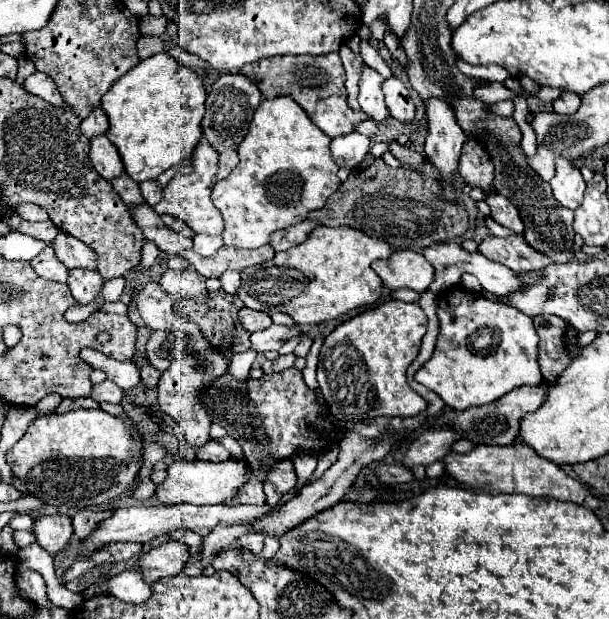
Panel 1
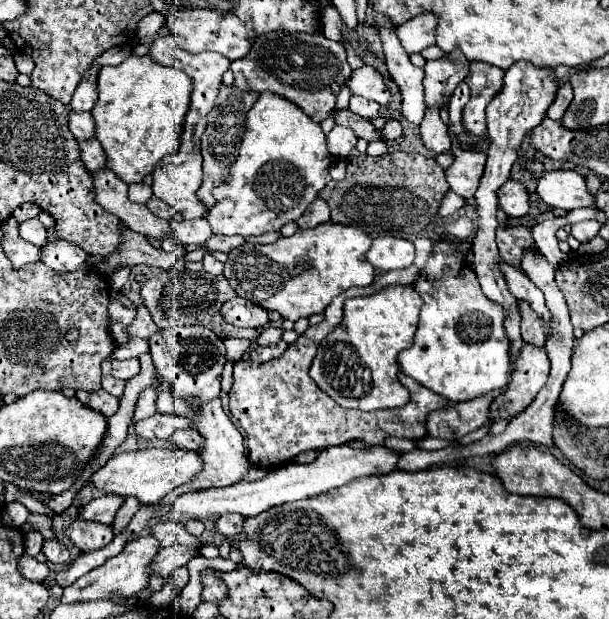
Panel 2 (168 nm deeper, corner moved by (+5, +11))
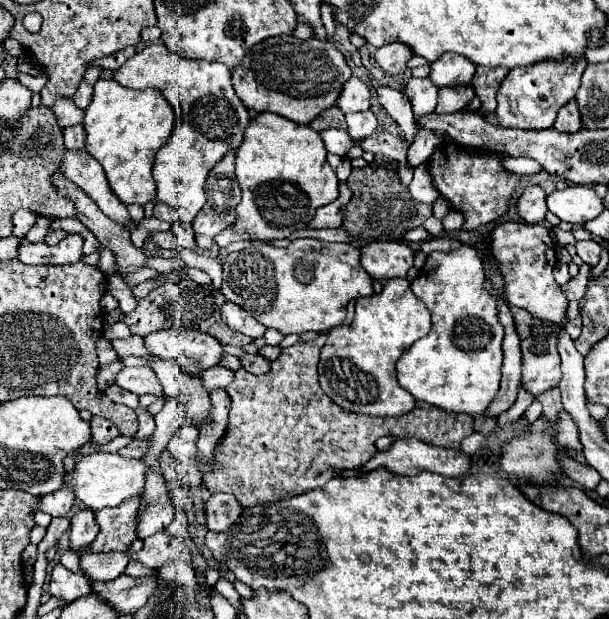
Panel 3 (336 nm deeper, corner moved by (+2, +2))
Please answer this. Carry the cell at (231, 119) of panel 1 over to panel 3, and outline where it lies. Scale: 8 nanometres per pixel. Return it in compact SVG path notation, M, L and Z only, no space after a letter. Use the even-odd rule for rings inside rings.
M229 153L207 177L207 201L203 205L203 209L197 213L195 221L193 221L193 229L195 229L195 237L197 237L197 247L199 249L213 249L217 247L215 243L215 235L221 233L223 229L227 229L229 225L233 225L233 221L237 219L235 207L241 201L241 187L235 179L235 153Z

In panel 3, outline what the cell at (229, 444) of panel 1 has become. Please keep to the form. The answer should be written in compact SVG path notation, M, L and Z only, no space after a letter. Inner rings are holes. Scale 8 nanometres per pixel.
M133 439L133 441L131 441L127 447L119 449L117 453L119 453L121 457L127 457L127 459L139 459L139 457L143 457L143 453L147 451L147 447L149 447L149 441Z

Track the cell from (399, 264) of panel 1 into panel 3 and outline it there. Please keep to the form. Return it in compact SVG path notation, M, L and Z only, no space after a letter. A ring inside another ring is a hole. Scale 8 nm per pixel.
M373 241L361 247L361 265L373 279L405 277L415 253L403 241Z

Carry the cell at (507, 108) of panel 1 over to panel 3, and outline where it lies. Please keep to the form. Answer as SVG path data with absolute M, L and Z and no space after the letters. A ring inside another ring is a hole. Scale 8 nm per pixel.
M477 67L477 73L473 77L473 87L475 87L475 95L481 97L483 107L479 109L483 115L489 115L491 111L495 111L497 101L495 95L501 87L501 81L507 77L509 69L485 69L485 67Z

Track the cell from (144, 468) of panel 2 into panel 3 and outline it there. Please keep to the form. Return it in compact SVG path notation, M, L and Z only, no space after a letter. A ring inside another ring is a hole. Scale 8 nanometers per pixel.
M89 453L89 455L75 455L73 471L65 471L63 485L73 489L75 497L83 501L89 509L99 511L105 507L117 507L129 497L139 497L145 485L145 463L141 459L123 459L117 453Z

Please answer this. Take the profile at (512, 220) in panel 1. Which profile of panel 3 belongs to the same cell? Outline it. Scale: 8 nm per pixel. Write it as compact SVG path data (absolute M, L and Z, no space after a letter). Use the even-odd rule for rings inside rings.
M537 185L527 187L519 197L517 209L525 223L541 223L547 215L547 193Z

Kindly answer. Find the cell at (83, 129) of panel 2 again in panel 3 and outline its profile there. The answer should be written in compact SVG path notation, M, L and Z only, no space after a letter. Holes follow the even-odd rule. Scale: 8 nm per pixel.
M61 97L61 101L55 101L51 105L51 111L53 111L53 115L57 119L57 125L61 129L71 127L71 125L77 125L77 123L83 121L83 111L77 109L77 105L71 99L65 101L65 97Z

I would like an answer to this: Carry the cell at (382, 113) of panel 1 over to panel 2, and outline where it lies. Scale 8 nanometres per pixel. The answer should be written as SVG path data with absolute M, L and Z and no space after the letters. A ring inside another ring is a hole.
M352 96L350 98L350 110L362 118L376 118L378 112L380 112L380 104L374 102L374 100L366 100L366 98L360 98L360 96Z

